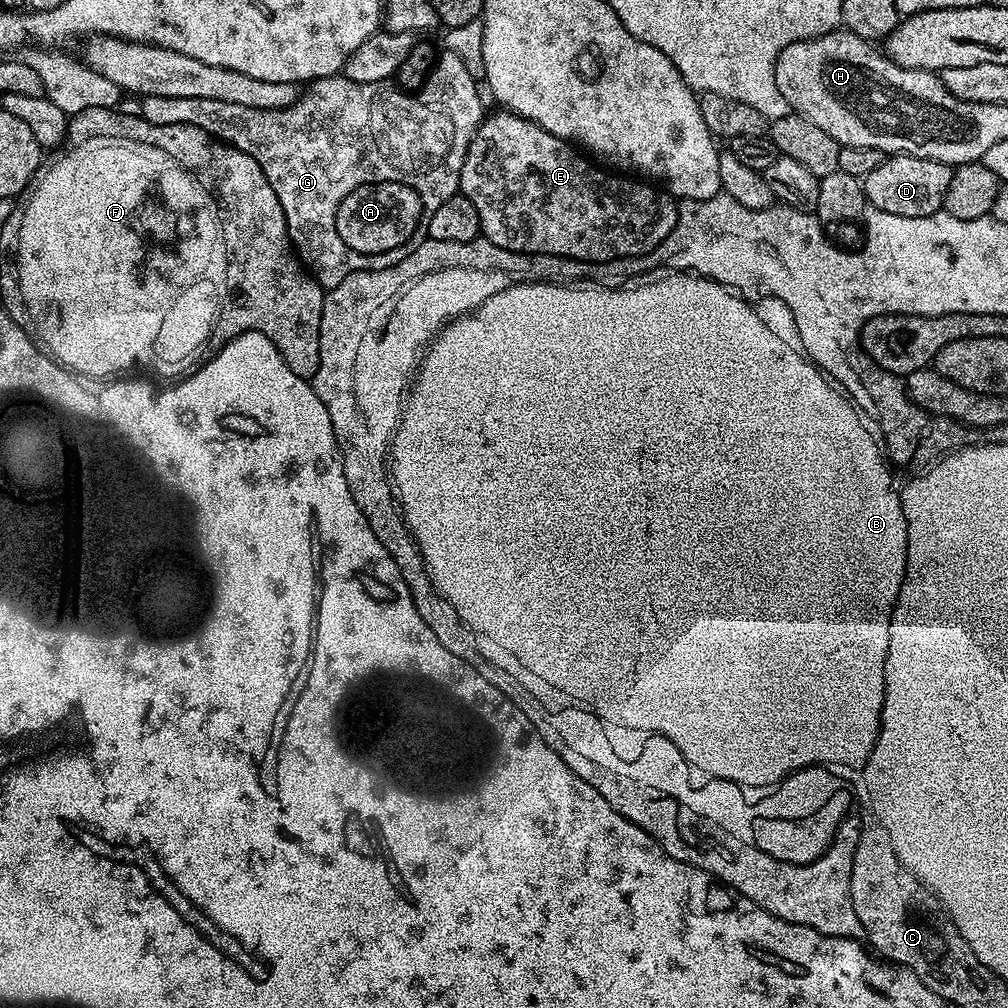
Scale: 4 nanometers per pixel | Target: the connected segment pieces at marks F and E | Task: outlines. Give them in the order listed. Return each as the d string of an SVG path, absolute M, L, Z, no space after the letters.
M88 107L88 109L80 111L69 119L68 135L56 154L59 155L54 157L49 164L47 161L48 173L46 173L46 168L43 175L35 181L34 187L31 189L31 192L33 191L32 197L29 198L28 205L24 208L24 217L20 220L20 233L16 236L16 244L14 243L14 259L20 279L20 293L26 302L28 313L32 315L34 328L37 328L44 335L45 345L43 344L43 347L47 349L53 360L59 362L69 372L74 372L76 375L85 378L116 378L112 376L118 375L119 372L128 372L131 368L149 368L157 377L162 378L166 372L172 372L172 368L180 368L180 364L188 364L188 360L192 360L192 365L195 368L199 367L200 364L236 336L241 336L242 333L246 332L258 332L266 334L266 338L270 338L270 342L274 342L275 348L282 354L283 361L286 362L290 370L294 371L294 374L298 374L299 377L307 380L313 378L320 365L320 327L322 326L322 306L324 305L326 292L325 289L320 287L320 283L312 277L311 272L300 263L288 236L286 214L282 210L282 202L278 202L278 194L274 194L274 186L270 186L266 174L262 174L262 166L258 166L258 162L254 162L254 158L250 158L250 154L224 143L223 140L216 139L198 126L190 126L188 123L154 126L138 114L126 114L120 111L116 108Z
M496 110L492 113L485 115L480 125L476 128L474 138L466 150L466 158L462 162L462 174L460 175L459 195L470 198L470 202L474 202L474 210L478 210L478 222L480 223L483 239L494 242L494 246L502 246L502 250L527 252L529 256L534 254L550 254L551 256L565 256L566 258L585 260L586 262L597 264L607 260L621 260L627 256L641 256L647 252L652 252L670 234L670 230L674 230L677 201L667 191L661 190L659 192L656 189L659 187L653 186L651 183L645 182L640 178L604 180L603 174L591 164L593 161L587 155L577 151L569 141L558 138L546 130L542 130L542 126L538 126L534 122L530 122L513 112Z

